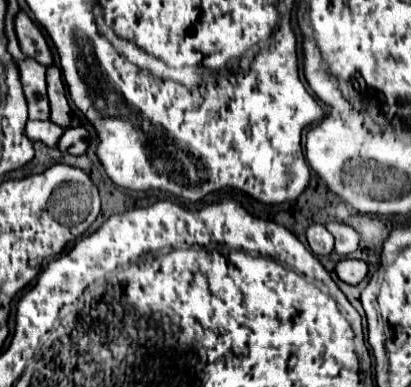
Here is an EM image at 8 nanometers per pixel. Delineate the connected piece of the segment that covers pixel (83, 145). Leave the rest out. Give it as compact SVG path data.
M77 126L77 128L69 128L63 132L63 136L59 138L59 144L57 148L61 152L69 152L69 154L85 154L87 150L87 130L83 126Z

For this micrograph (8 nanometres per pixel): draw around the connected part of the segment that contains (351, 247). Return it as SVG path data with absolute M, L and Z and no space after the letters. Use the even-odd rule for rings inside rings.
M329 222L327 230L335 236L335 252L339 256L349 256L359 248L359 234L341 222Z

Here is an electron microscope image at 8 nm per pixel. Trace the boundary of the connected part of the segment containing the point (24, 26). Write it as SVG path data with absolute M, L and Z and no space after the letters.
M19 12L19 16L15 16L15 34L19 40L19 48L25 52L25 56L37 60L43 66L53 64L53 56L45 36L25 12Z

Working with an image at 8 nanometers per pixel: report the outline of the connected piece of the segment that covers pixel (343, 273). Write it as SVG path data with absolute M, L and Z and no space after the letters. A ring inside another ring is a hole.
M343 258L337 268L335 268L339 280L347 282L347 284L359 284L365 276L367 276L367 264L363 260L355 260L355 258Z

